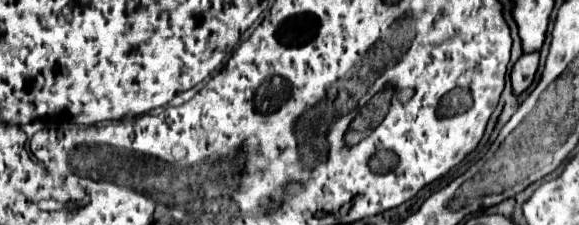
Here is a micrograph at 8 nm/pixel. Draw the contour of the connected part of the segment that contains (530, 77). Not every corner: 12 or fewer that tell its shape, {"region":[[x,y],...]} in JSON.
{"region":[[523,54],[511,70],[513,94],[533,84],[539,54]]}

